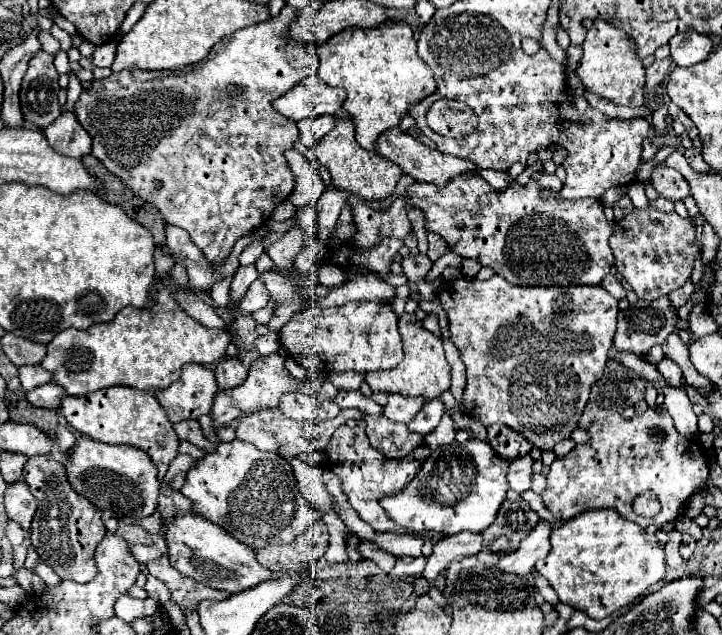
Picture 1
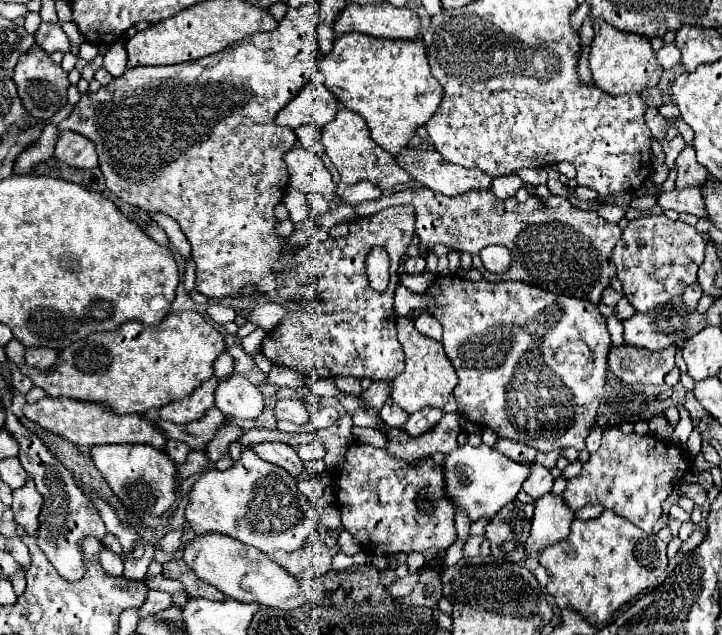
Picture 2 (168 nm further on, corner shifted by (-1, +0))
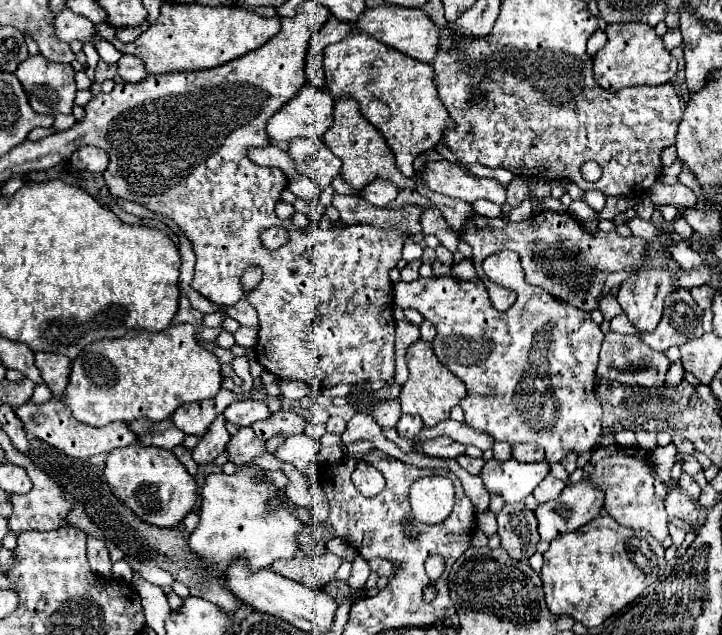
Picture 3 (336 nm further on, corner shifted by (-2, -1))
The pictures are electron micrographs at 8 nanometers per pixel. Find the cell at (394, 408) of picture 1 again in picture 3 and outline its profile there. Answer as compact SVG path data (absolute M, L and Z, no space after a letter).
M388 400L388 402L382 402L374 408L372 412L374 420L380 424L380 426L386 426L386 428L394 428L402 416L400 412L400 400Z

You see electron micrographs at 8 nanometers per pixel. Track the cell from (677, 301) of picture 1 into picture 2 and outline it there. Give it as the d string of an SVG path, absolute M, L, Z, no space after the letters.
M693 283L691 287L687 287L687 289L685 289L685 293L683 293L683 301L685 301L685 305L687 305L687 307L695 309L695 307L697 307L697 303L699 303L699 299L701 299L701 295L703 295L703 291L701 291L699 283Z

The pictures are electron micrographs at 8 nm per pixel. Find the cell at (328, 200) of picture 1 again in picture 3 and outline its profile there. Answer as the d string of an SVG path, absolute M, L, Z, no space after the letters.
M376 178L372 184L368 184L364 190L360 190L360 198L364 198L368 204L384 208L388 206L398 194L398 188L394 184L388 184L388 180Z

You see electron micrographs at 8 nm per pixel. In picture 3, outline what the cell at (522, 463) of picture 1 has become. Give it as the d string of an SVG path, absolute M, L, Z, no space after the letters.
M548 474L548 476L534 488L532 496L542 504L542 502L548 502L548 500L558 498L564 486L566 486L566 484L564 484L562 480L558 480L558 478L554 478L552 474Z

